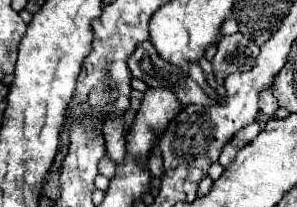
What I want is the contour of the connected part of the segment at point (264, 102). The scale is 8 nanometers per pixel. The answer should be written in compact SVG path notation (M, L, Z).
M263 91L259 97L259 109L267 117L275 117L277 111L277 99L271 95L271 91Z

